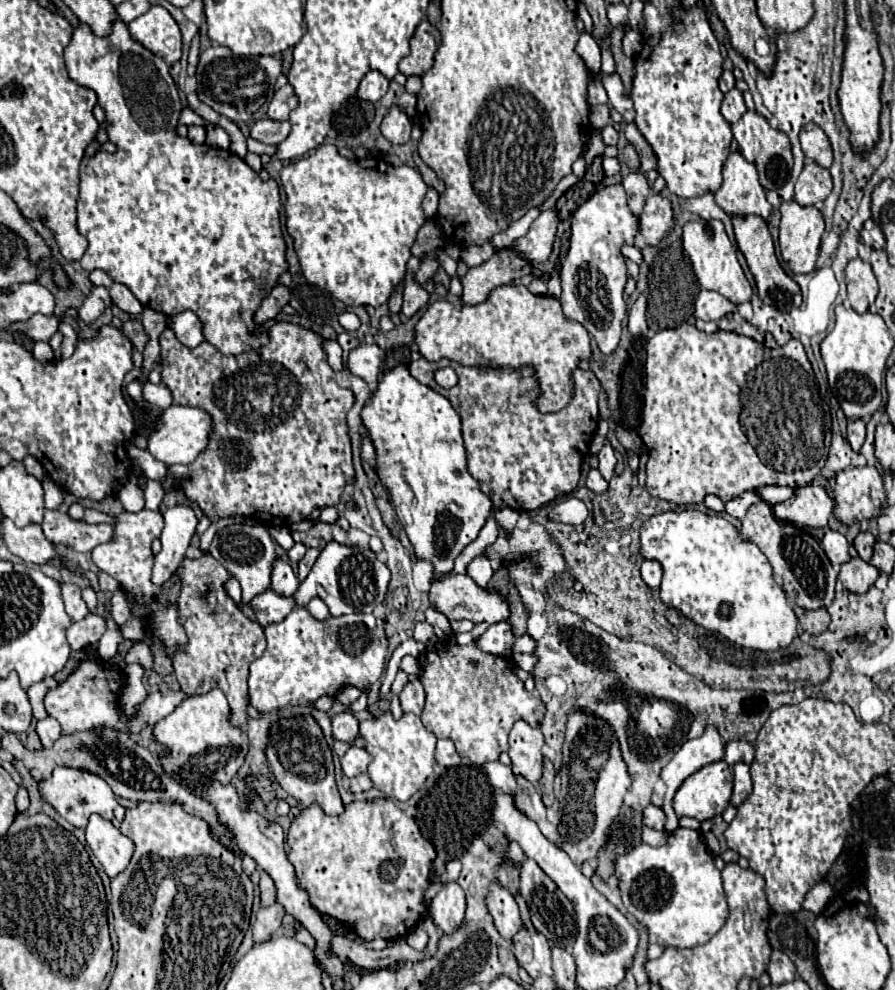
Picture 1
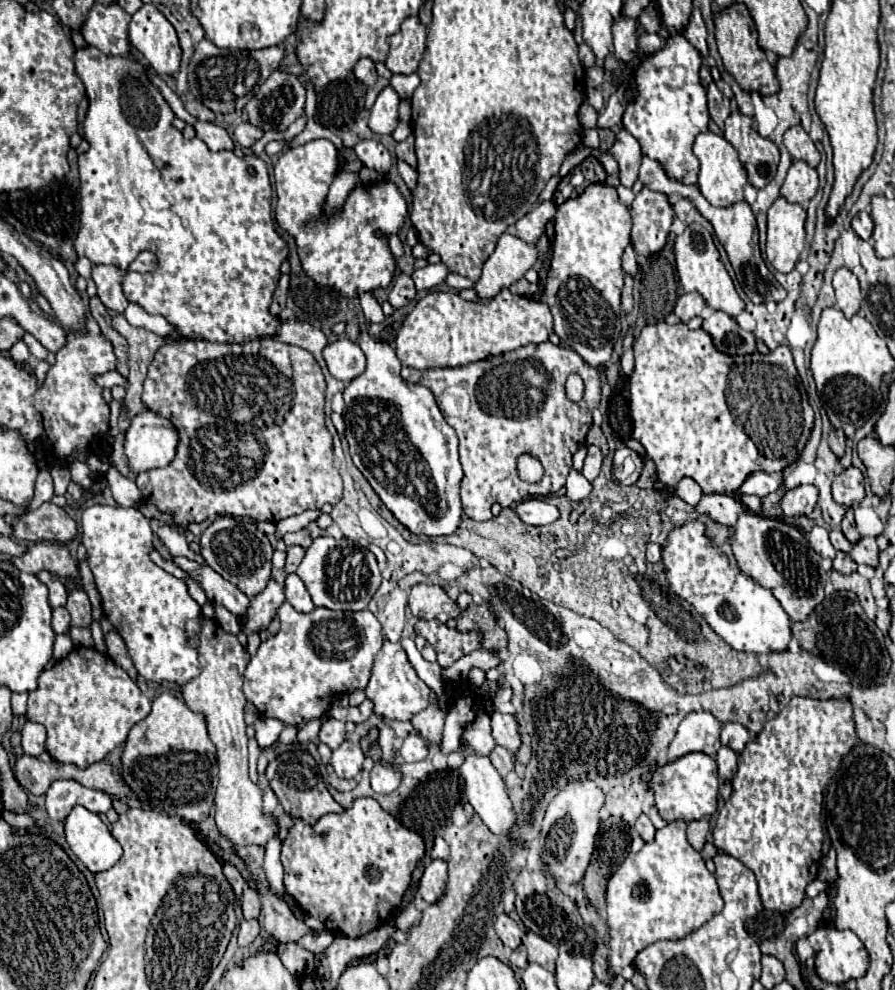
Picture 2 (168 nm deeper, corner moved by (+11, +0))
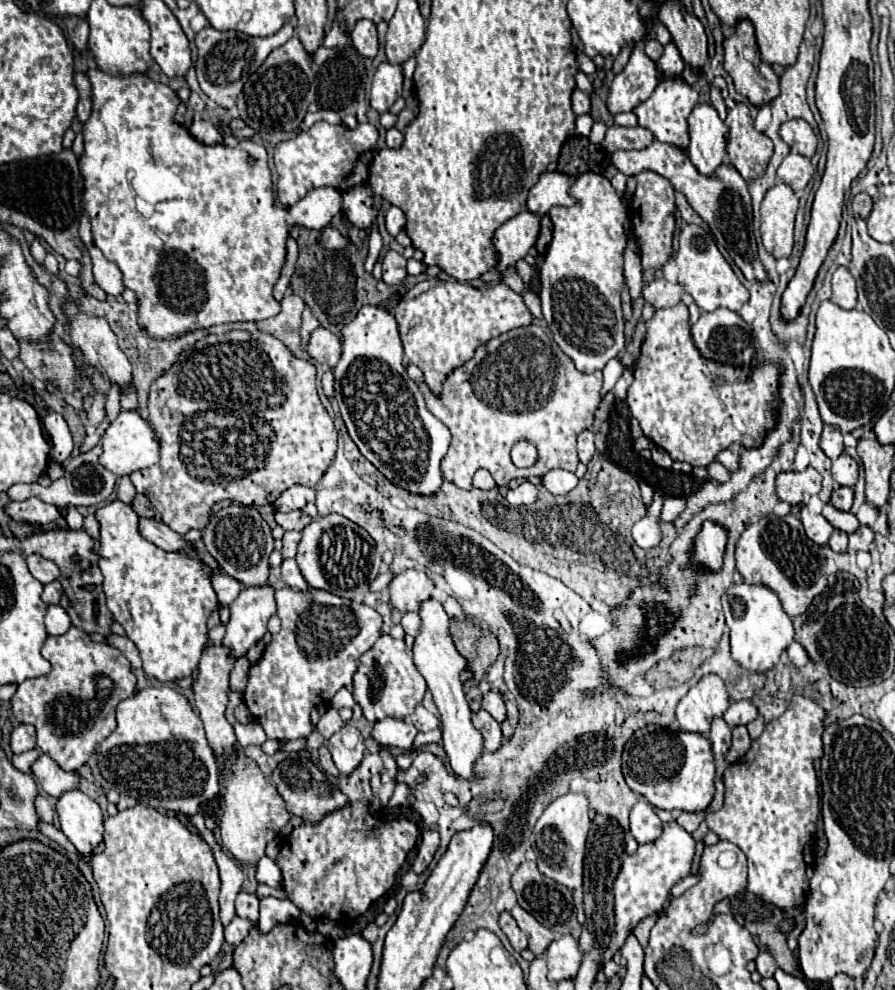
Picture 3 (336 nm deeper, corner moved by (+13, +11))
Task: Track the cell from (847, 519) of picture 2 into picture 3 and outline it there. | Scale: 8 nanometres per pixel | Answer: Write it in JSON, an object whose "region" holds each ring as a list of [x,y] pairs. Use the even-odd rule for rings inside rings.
{"region":[[[839,486],[833,490],[833,496],[831,496],[831,504],[837,508],[837,510],[843,510],[843,512],[849,512],[851,504],[853,504],[853,488],[845,488],[845,486]]]}

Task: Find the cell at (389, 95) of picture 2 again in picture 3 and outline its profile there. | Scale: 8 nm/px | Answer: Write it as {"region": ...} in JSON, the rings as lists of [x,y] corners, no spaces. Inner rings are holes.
{"region":[[[383,62],[375,76],[373,76],[373,86],[371,86],[371,108],[377,112],[389,112],[393,102],[401,96],[401,86],[403,86],[403,74],[401,66]]]}

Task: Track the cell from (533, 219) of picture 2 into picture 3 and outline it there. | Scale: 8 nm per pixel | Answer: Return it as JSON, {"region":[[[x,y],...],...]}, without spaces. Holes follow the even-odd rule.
{"region":[[[543,172],[539,182],[529,190],[527,210],[545,216],[553,206],[571,206],[575,200],[567,194],[571,186],[571,178],[561,172]]]}

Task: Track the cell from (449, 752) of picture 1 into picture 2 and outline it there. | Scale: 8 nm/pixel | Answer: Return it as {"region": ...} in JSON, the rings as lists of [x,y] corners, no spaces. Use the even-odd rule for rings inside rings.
{"region":[[[409,735],[409,737],[405,737],[405,739],[399,743],[397,753],[401,755],[403,761],[413,763],[413,761],[425,759],[429,751],[427,751],[427,743],[425,743],[423,737],[419,737],[419,735]]]}

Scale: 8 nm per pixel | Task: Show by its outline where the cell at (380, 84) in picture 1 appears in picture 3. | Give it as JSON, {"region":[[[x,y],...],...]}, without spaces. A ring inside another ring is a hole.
{"region":[[[357,22],[355,30],[351,32],[353,38],[353,46],[357,48],[357,52],[365,58],[375,58],[377,56],[377,30],[373,22]]]}

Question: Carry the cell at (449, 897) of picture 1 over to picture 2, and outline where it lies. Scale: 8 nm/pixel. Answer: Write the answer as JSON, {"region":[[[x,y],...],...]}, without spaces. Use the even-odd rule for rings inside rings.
{"region":[[[431,859],[419,881],[419,895],[427,903],[435,903],[441,897],[445,883],[447,883],[447,863],[443,859]]]}

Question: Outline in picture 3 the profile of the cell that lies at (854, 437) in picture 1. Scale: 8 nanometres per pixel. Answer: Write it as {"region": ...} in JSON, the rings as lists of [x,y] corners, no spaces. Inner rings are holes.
{"region":[[[825,424],[819,446],[821,446],[821,450],[823,450],[831,460],[839,458],[839,454],[843,452],[843,434],[841,434],[841,430],[839,430],[837,426]]]}

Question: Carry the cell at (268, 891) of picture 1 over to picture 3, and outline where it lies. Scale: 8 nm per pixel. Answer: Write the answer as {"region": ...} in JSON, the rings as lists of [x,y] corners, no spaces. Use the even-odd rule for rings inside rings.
{"region":[[[241,890],[237,894],[237,900],[235,900],[235,910],[237,910],[237,916],[247,918],[251,922],[257,922],[257,918],[259,918],[259,898],[255,894]]]}

